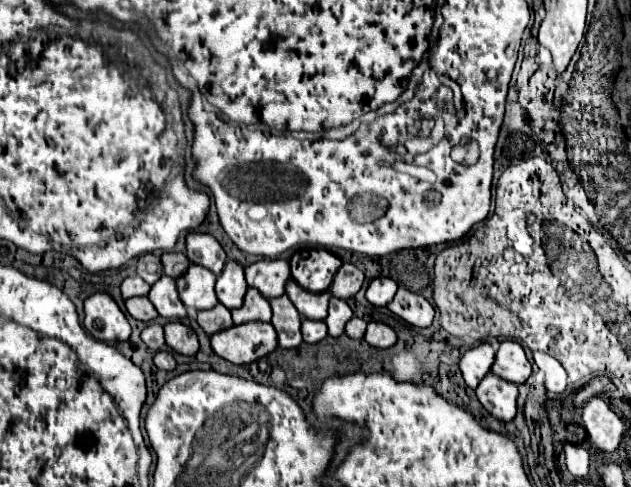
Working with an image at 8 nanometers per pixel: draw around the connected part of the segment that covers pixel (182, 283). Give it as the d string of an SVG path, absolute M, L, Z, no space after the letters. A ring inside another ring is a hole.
M190 265L186 273L180 275L180 279L176 279L176 287L182 303L192 311L212 309L218 303L214 281L216 281L216 275L212 271L200 265Z

